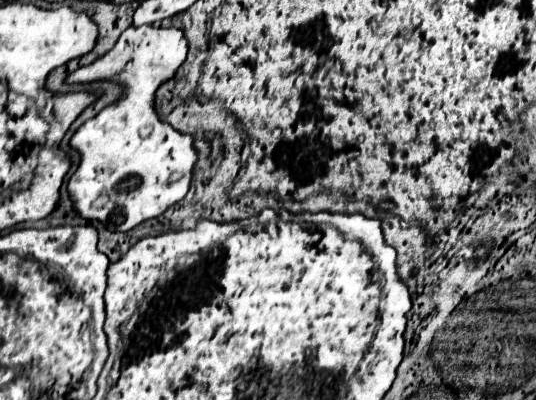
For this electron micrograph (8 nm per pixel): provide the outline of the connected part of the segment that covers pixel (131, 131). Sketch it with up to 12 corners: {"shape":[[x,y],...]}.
{"shape":[[128,27],[66,77],[122,97],[70,141],[74,211],[130,231],[186,197],[192,137],[154,91],[188,51],[176,27]]}

